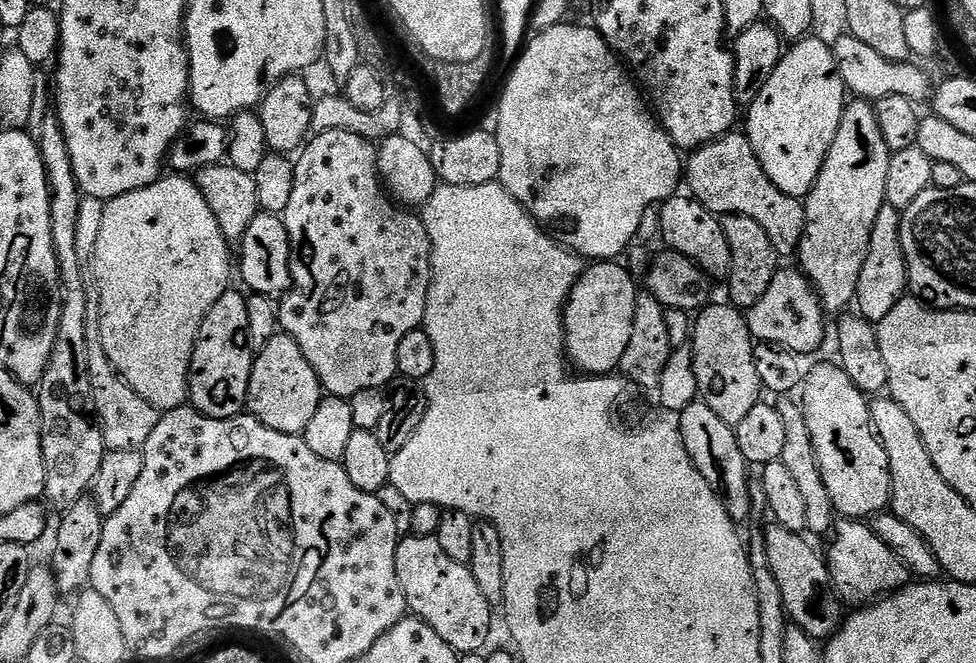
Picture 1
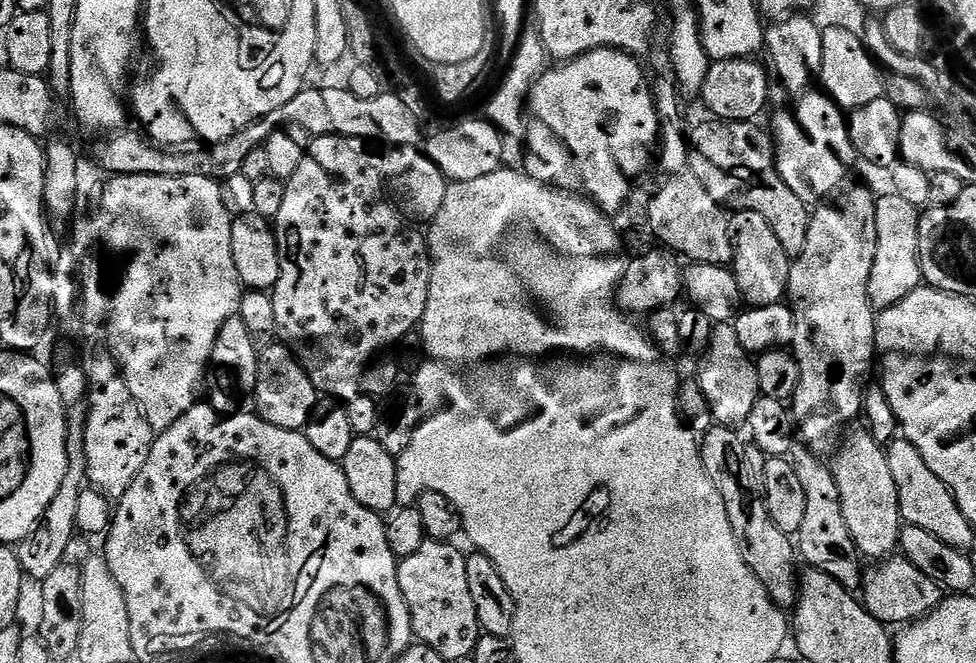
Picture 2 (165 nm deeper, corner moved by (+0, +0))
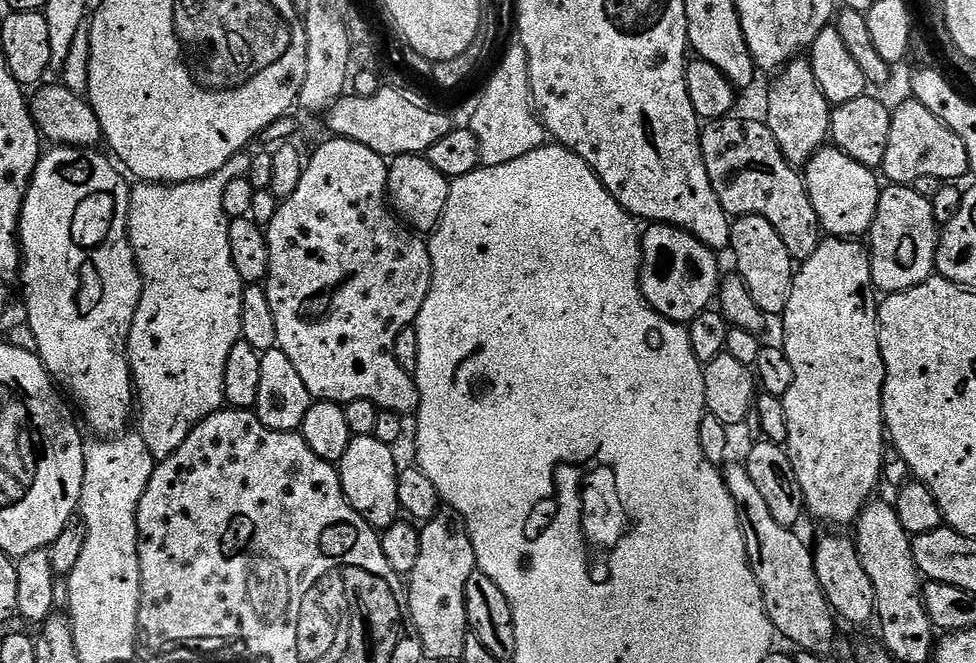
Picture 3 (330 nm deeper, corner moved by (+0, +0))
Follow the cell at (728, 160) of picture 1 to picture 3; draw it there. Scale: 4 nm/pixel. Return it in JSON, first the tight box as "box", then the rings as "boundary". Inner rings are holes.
{"box":[700,118,822,262],"boundary":[[[725,118],[710,120],[703,125],[700,134],[700,145],[706,162],[706,170],[710,174],[710,182],[714,186],[714,194],[718,194],[718,202],[728,211],[729,217],[761,216],[778,230],[778,238],[786,242],[786,250],[790,250],[793,261],[802,262],[818,250],[822,239],[822,229],[818,222],[818,214],[814,214],[814,202],[810,202],[810,194],[804,185],[803,175],[786,162],[778,142],[774,142],[774,134],[770,134],[767,123],[763,119],[736,120]]]}

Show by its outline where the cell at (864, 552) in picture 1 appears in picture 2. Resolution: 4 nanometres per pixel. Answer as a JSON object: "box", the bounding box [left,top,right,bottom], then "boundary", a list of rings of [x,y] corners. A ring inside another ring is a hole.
{"box":[858,554,946,626],"boundary":[[[893,554],[879,562],[869,563],[863,569],[858,596],[864,609],[878,618],[878,622],[886,626],[907,626],[913,620],[920,620],[933,612],[946,598],[946,592],[938,582],[934,582],[934,578],[922,574],[922,570],[914,566],[914,562],[910,562],[902,554]]]}

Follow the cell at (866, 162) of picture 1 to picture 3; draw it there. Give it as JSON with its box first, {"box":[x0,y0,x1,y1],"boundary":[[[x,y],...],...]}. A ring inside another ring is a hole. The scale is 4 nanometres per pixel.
{"box":[782,238,886,525],"boundary":[[[852,238],[821,239],[818,250],[810,254],[795,269],[790,290],[790,302],[786,302],[786,310],[782,317],[784,323],[784,341],[782,347],[786,358],[790,358],[790,366],[794,366],[794,386],[786,390],[782,397],[786,410],[786,434],[788,443],[786,451],[790,458],[790,466],[794,466],[794,474],[798,478],[798,486],[802,492],[804,506],[809,517],[821,520],[824,524],[855,525],[860,511],[873,499],[872,491],[882,480],[883,458],[886,449],[886,429],[884,426],[884,363],[880,353],[880,329],[878,327],[878,296],[872,282],[872,257],[863,243]]]}

